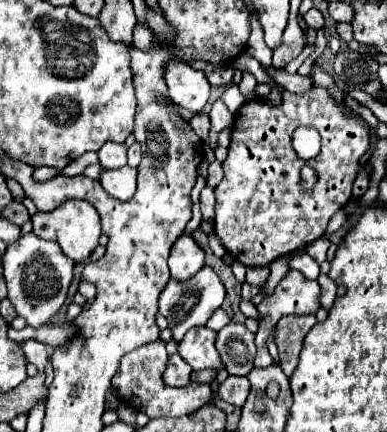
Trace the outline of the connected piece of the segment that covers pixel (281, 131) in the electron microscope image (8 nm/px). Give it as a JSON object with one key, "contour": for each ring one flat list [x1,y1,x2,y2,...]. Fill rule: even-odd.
{"contour":[[314,87,304,95,296,95,290,91,282,91,282,105,268,107,264,99,254,99,246,103,238,113,232,127,232,141,228,147,228,157,222,163,224,179,214,189,216,193,216,217,214,229,222,237,224,247,230,255,246,267,264,267,270,265,276,257,294,253,302,247,308,247,312,241,324,237,330,217,348,205,352,199,352,183,358,173,358,161,370,147,368,131,370,127,364,121,348,119,336,107,334,99,326,89],[300,125,310,125,318,129,322,137,322,149,314,159,300,159,292,147,292,133],[302,165,310,165,318,173,318,183,312,193,300,191,300,169]]}

